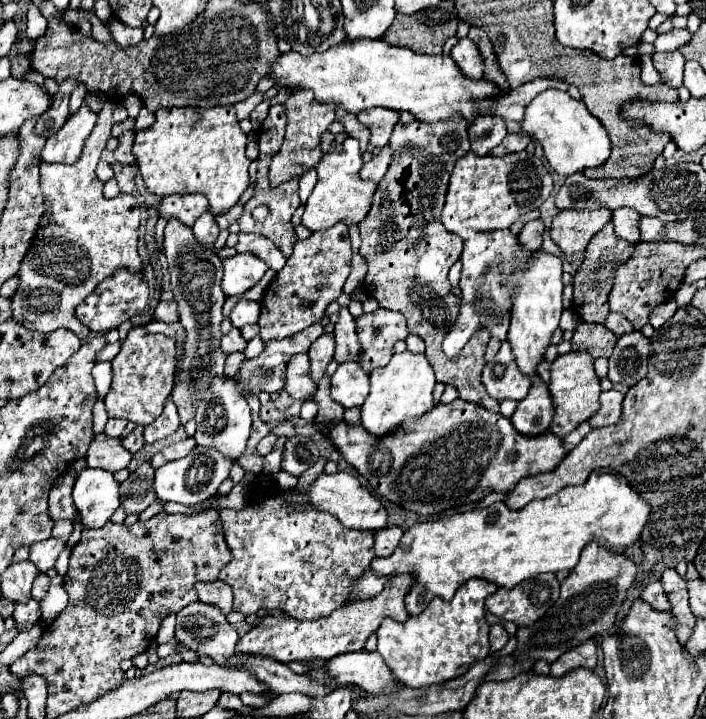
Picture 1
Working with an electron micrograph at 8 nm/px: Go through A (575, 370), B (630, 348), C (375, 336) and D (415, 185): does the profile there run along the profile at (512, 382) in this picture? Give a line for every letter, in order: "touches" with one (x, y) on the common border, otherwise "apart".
A: apart
B: apart
C: apart
D: touches (485, 387)

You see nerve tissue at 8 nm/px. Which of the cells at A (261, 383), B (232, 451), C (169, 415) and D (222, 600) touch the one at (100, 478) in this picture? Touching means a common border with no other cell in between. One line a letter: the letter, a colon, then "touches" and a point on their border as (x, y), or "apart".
A: apart
B: apart
C: apart
D: apart

